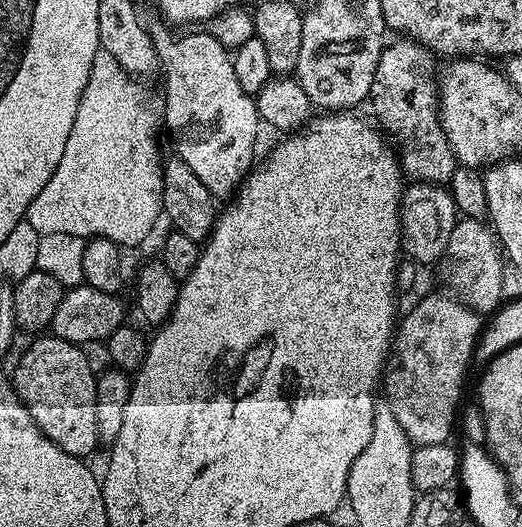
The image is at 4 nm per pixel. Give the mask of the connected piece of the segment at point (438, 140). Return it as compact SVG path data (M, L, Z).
M405 37L395 40L395 43L387 42L383 46L382 55L376 65L370 90L374 115L382 122L381 130L391 140L394 138L398 142L396 155L400 160L401 170L409 178L411 175L411 180L420 183L449 184L454 175L456 160L454 150L450 147L442 128L440 93L436 88L435 76L433 79L422 64L424 51L419 44Z

